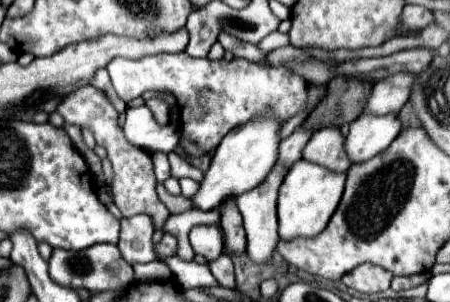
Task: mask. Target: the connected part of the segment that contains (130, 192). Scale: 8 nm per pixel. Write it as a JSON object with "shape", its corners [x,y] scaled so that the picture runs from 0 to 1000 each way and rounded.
{"shape":[[[191,281],[173,295],[169,308],[151,315],[124,361],[142,401],[164,407],[164,414],[191,414],[204,427],[209,460],[218,480],[227,480],[240,507],[240,526],[249,540],[249,639],[253,639],[253,672],[271,699],[276,719],[293,719],[307,705],[329,705],[342,725],[347,758],[360,752],[369,719],[378,712],[373,692],[360,679],[360,666],[347,646],[347,586],[342,586],[342,553],[338,553],[338,513],[311,487],[298,487],[284,474],[276,454],[271,421],[262,414],[262,368],[249,354],[244,328],[213,301],[213,288]]]}

